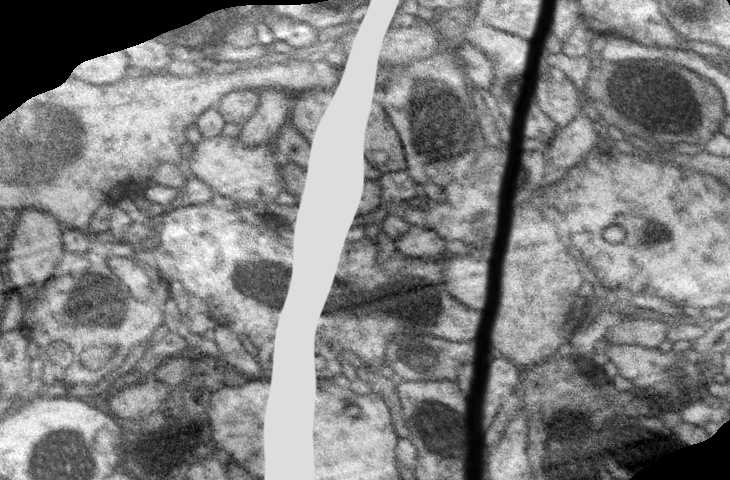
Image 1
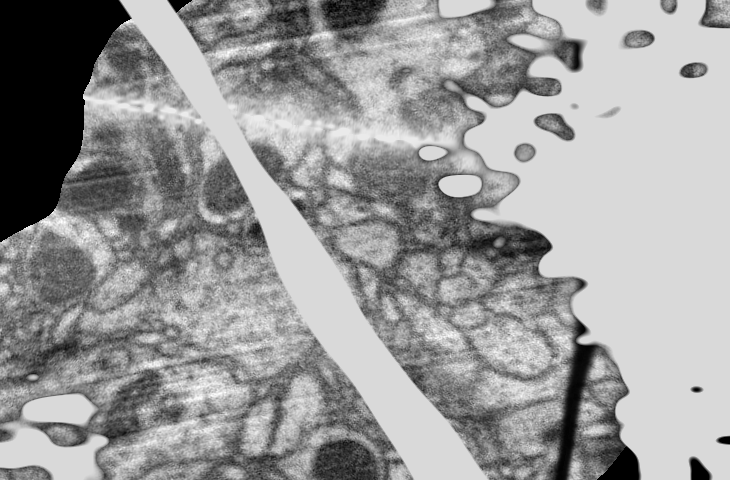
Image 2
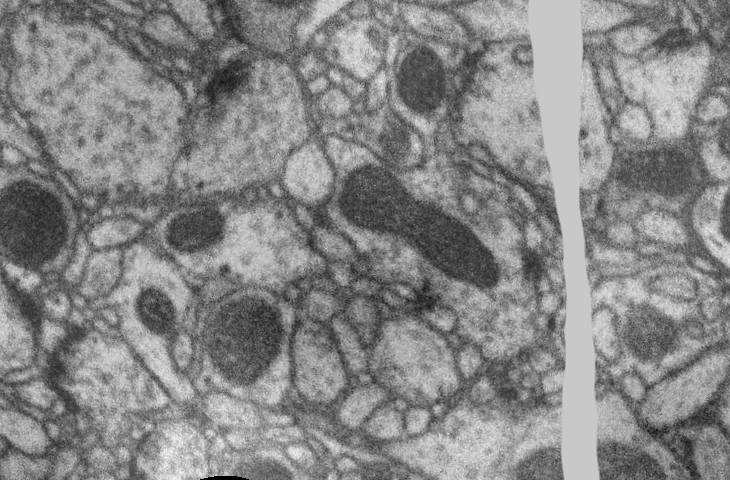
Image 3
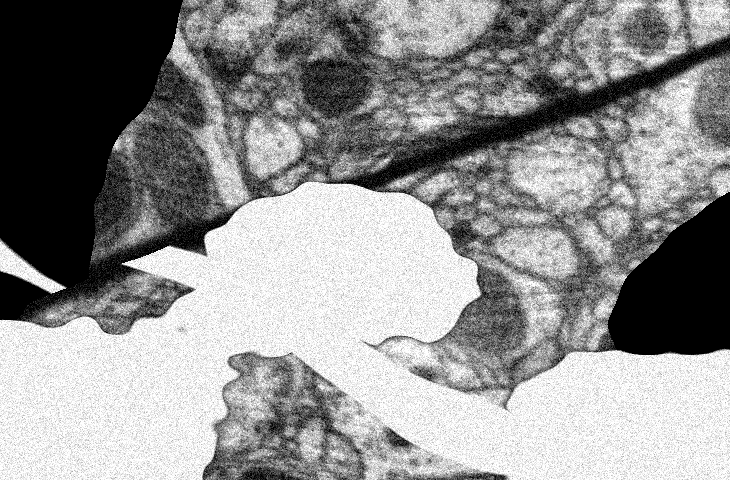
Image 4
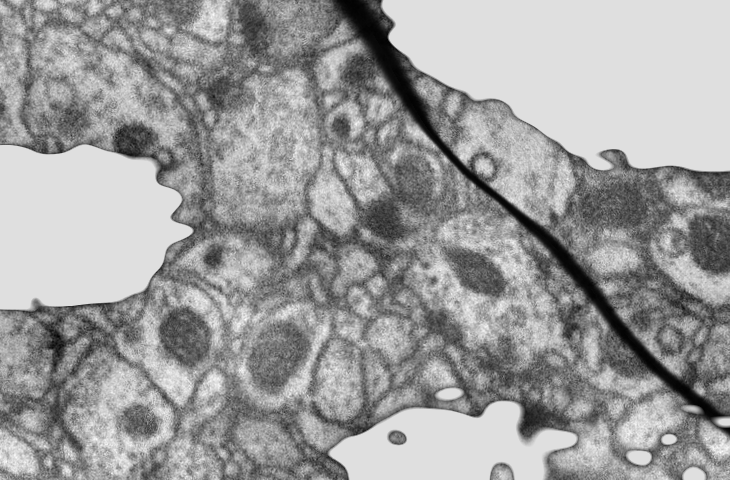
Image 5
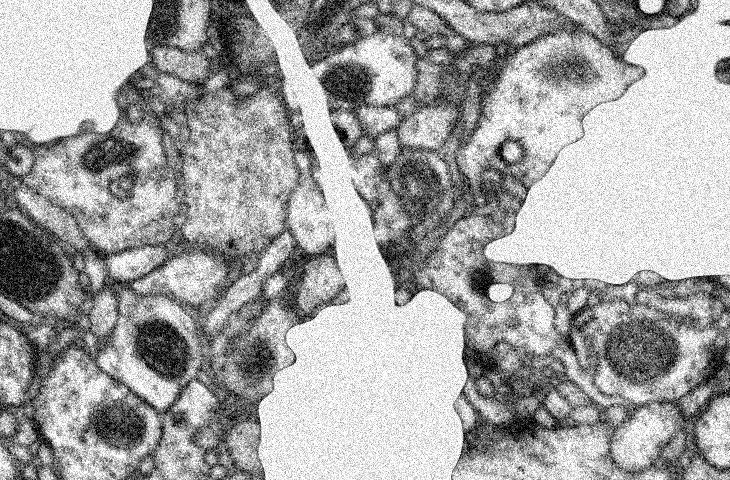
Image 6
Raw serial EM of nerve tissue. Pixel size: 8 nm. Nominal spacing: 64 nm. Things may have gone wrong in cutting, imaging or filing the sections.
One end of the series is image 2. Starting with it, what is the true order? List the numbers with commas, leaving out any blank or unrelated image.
2, 6, 5, 1, 3, 4

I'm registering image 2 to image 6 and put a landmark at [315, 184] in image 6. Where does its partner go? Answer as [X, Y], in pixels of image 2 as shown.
[332, 224]

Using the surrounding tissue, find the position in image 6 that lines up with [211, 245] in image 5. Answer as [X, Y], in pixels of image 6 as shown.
[181, 259]

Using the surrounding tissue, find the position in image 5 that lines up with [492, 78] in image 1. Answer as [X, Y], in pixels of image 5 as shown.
[205, 368]

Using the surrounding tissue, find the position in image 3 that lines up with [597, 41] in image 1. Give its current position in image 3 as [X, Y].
[33, 294]

